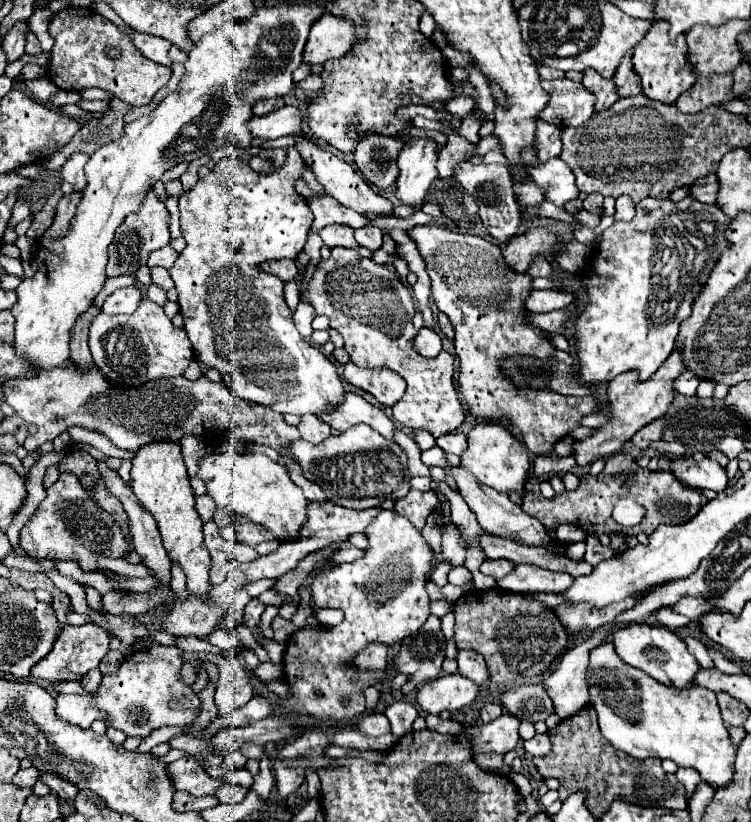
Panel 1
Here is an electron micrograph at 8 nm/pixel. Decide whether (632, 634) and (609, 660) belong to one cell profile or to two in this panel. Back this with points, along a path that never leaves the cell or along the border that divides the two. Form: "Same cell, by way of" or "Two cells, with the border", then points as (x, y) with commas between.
Two cells, with the border (612, 641), (617, 655), (625, 663), (644, 671), (653, 679), (659, 681), (659, 683), (678, 690), (688, 689), (694, 684)

